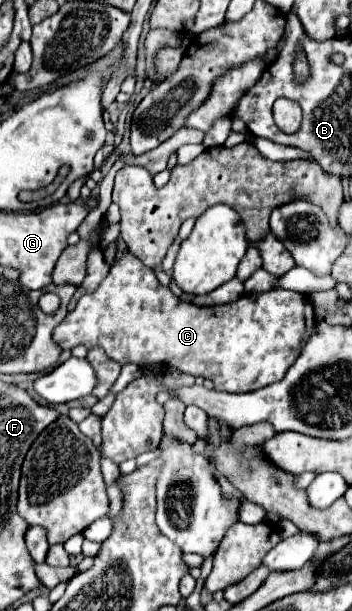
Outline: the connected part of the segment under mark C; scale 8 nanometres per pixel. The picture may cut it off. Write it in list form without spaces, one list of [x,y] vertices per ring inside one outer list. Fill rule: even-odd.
[[[128,251],[110,267],[110,273],[106,275],[106,279],[100,283],[100,287],[90,293],[90,295],[84,295],[76,309],[70,311],[66,315],[66,319],[54,329],[52,333],[52,339],[62,347],[62,349],[74,349],[76,345],[84,345],[86,349],[92,349],[92,347],[102,347],[106,351],[106,355],[110,359],[114,359],[116,363],[120,365],[126,365],[126,363],[134,363],[134,365],[154,365],[154,367],[176,367],[180,369],[182,373],[188,373],[188,375],[194,375],[194,377],[202,377],[202,379],[210,379],[214,383],[214,389],[216,391],[234,391],[234,393],[246,393],[246,391],[256,391],[256,389],[262,389],[274,381],[280,381],[284,375],[286,375],[286,369],[298,359],[298,353],[302,353],[302,345],[306,343],[306,339],[310,337],[312,329],[316,325],[316,317],[314,317],[314,309],[312,309],[312,303],[306,295],[302,293],[296,293],[296,291],[284,291],[284,289],[274,289],[274,291],[268,291],[268,293],[250,293],[250,295],[242,295],[238,301],[234,303],[226,303],[226,305],[218,305],[218,307],[198,307],[198,305],[192,305],[192,303],[186,303],[186,301],[180,301],[178,297],[172,295],[172,291],[168,287],[162,287],[154,275],[154,271],[146,265],[142,265],[134,255],[130,255]]]

